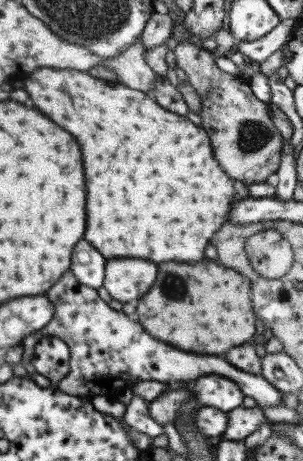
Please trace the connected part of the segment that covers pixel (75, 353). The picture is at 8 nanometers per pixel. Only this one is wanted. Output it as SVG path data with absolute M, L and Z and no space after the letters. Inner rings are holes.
M69 271L67 275L63 275L63 279L59 279L59 283L55 283L47 291L47 297L55 307L55 314L43 329L34 331L23 341L24 353L20 362L28 371L28 378L41 388L51 388L53 384L47 377L38 373L31 360L37 342L42 337L53 335L69 346L69 371L65 378L55 385L57 390L65 394L84 399L102 395L117 397L121 391L133 389L137 382L154 380L165 384L184 384L191 379L217 371L219 375L233 379L233 383L245 391L247 397L255 399L262 408L284 405L283 392L266 381L262 375L247 374L231 367L223 355L219 355L219 359L211 355L193 355L177 351L175 347L157 341L145 331L141 322L111 309L99 298L97 290L77 283L75 275Z

